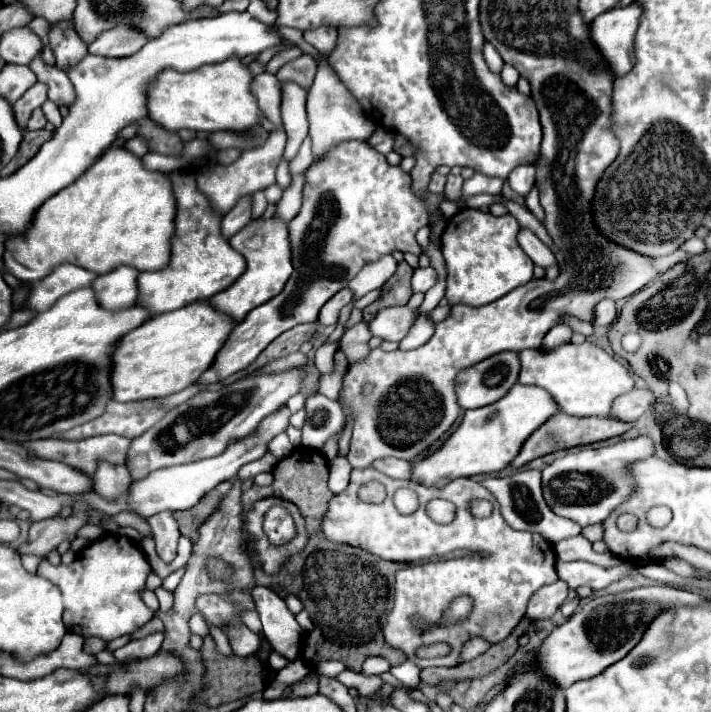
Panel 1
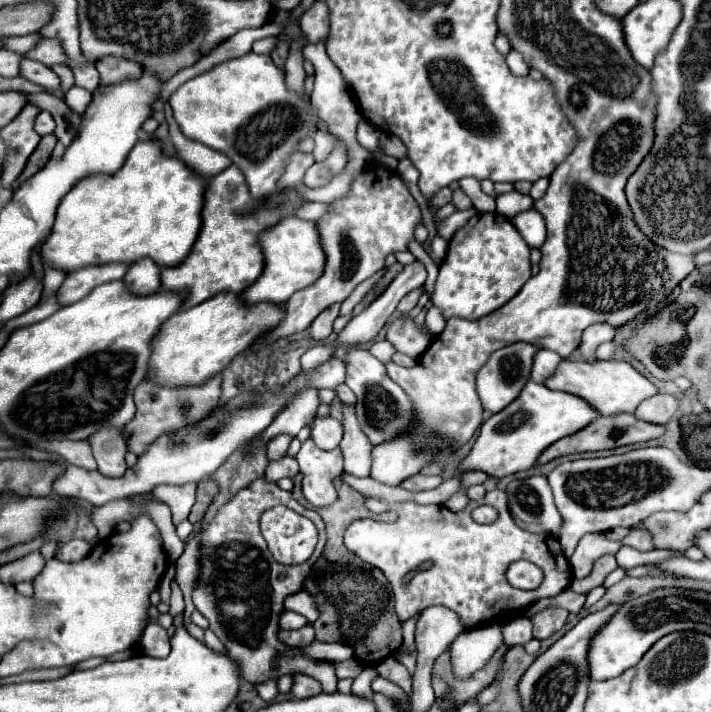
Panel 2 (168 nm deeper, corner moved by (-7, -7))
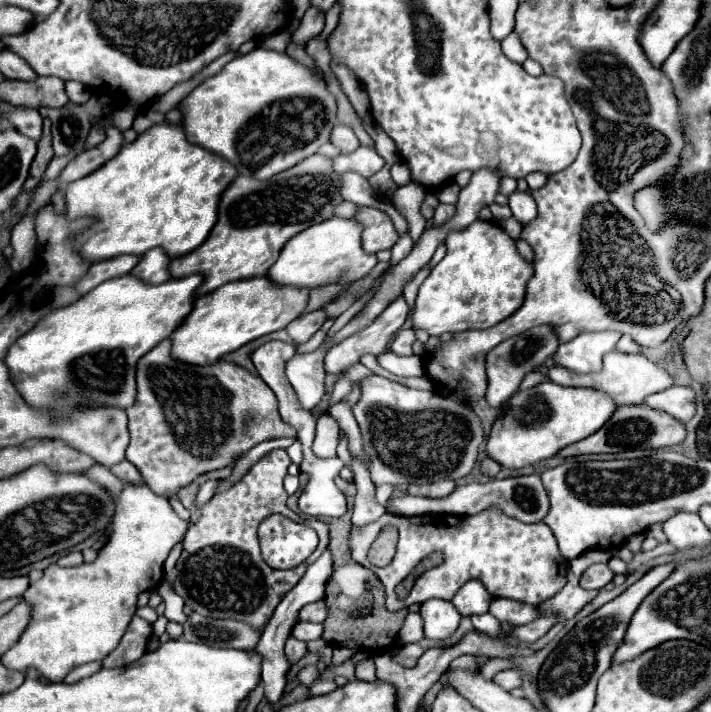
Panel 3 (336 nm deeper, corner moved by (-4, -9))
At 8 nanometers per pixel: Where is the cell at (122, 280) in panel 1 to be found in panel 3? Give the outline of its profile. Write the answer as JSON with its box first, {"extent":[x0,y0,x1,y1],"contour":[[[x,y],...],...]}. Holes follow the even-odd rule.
{"extent":[130,248,168,284],"contour":[[[154,248],[152,252],[146,252],[140,262],[132,268],[130,274],[134,274],[136,278],[140,278],[146,284],[162,284],[166,282],[168,276],[168,256],[164,256],[164,252],[160,252],[160,248]]]}

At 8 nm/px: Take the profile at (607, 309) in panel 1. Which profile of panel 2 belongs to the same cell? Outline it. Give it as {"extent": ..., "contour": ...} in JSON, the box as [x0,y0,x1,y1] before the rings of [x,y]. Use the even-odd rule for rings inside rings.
{"extent":[579,324,615,362],"contour":[[[593,324],[583,332],[581,344],[579,344],[579,352],[587,362],[595,362],[595,348],[603,342],[613,340],[615,336],[615,328],[611,328],[609,324]]]}

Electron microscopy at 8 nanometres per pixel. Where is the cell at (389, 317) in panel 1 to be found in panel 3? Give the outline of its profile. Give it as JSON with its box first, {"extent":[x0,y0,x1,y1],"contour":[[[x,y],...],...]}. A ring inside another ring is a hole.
{"extent":[392,330,416,356],"contour":[[[402,330],[398,334],[398,338],[394,340],[392,344],[392,352],[394,354],[400,354],[400,356],[410,356],[412,354],[412,342],[416,340],[414,332],[412,330]]]}

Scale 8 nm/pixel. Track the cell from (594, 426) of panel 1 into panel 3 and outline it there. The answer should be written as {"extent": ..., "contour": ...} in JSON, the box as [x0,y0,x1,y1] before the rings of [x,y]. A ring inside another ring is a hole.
{"extent":[558,406,686,458],"contour":[[[624,406],[616,408],[616,412],[610,416],[610,420],[592,436],[570,444],[558,452],[558,456],[568,458],[568,456],[578,456],[578,454],[604,454],[604,452],[624,452],[624,450],[656,450],[664,446],[672,446],[682,442],[686,436],[684,426],[678,420],[672,420],[672,416],[664,412],[656,412],[652,408],[644,406]]]}

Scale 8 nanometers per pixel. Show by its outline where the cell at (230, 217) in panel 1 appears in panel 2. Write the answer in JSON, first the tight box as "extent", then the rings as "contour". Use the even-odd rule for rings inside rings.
{"extent":[169,52,319,198],"contour":[[[255,52],[223,62],[213,70],[187,80],[183,86],[177,88],[177,92],[173,92],[169,104],[181,132],[187,138],[197,140],[217,152],[223,152],[231,158],[235,166],[243,170],[253,198],[263,198],[275,190],[275,182],[283,176],[287,158],[297,150],[297,144],[303,138],[317,132],[319,124],[317,110],[313,108],[309,98],[299,98],[299,94],[291,94],[291,90],[287,90],[285,70],[275,66],[271,56],[261,56]]]}

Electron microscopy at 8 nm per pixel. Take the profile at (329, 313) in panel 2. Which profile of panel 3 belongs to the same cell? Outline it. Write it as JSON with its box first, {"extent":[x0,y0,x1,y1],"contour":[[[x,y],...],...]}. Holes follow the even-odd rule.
{"extent":[286,310,328,344],"contour":[[[316,310],[316,312],[310,312],[310,314],[304,314],[300,318],[296,318],[294,322],[290,322],[286,326],[286,332],[292,336],[294,342],[302,344],[302,342],[308,342],[312,338],[312,334],[316,330],[322,328],[322,324],[326,322],[328,314],[326,310]]]}

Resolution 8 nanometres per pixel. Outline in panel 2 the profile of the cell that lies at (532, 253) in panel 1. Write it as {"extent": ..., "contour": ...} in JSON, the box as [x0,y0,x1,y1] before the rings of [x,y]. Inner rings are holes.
{"extent":[513,210,545,248],"contour":[[[523,210],[513,218],[515,228],[531,248],[539,248],[545,240],[545,222],[537,210]]]}

